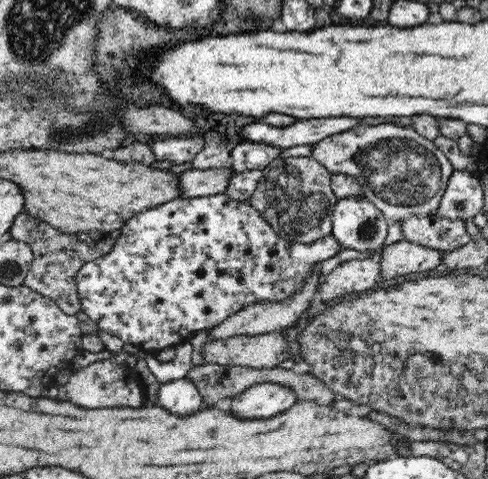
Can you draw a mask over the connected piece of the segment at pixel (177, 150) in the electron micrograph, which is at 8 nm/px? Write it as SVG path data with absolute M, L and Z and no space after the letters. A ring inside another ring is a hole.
M158 137L150 143L150 149L156 160L169 160L171 164L182 164L182 162L191 162L203 149L205 143L202 137Z

